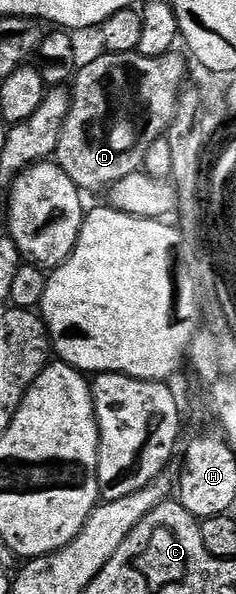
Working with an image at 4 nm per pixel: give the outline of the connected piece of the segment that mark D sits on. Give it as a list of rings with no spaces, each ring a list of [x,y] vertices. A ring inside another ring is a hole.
[[[101,52],[98,58],[91,59],[86,66],[84,63],[78,69],[71,83],[69,115],[63,124],[63,132],[59,136],[55,155],[57,165],[63,168],[63,172],[67,172],[67,176],[71,176],[78,190],[108,191],[124,177],[144,167],[151,144],[155,144],[155,140],[168,131],[177,114],[181,95],[186,89],[185,77],[189,74],[189,66],[185,63],[186,55],[177,53],[170,52],[158,58],[148,58],[136,52],[131,54]]]

